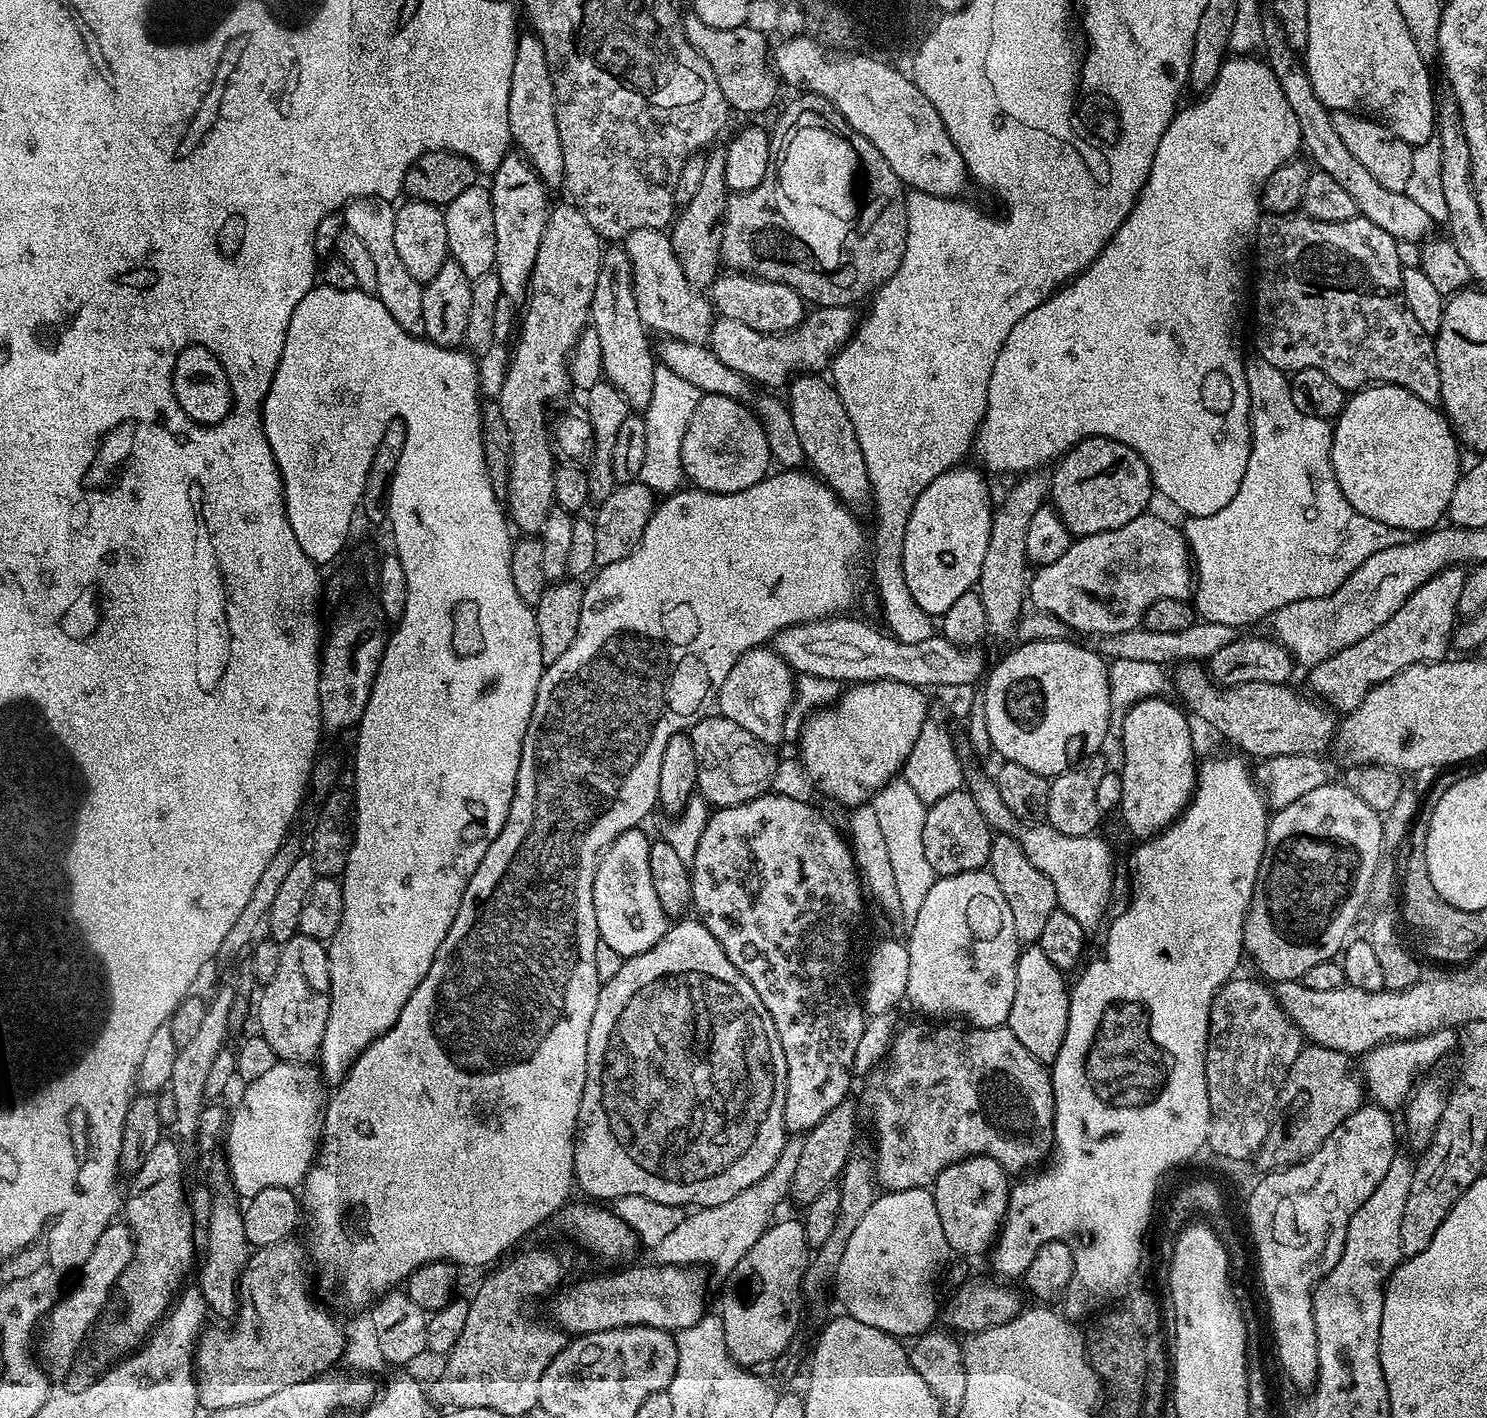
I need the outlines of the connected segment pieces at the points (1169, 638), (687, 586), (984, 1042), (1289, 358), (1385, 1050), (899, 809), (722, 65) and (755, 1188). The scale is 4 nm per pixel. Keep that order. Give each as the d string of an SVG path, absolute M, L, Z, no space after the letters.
M1201 619L1186 626L1186 630L1178 630L1174 634L1158 634L1143 626L1131 628L1121 636L1109 636L1099 641L1098 648L1108 658L1130 658L1137 662L1154 662L1161 666L1175 665L1177 662L1208 662L1218 650L1230 646L1237 640L1237 629L1222 626L1222 622L1210 622Z
M811 471L774 472L741 492L703 492L695 486L673 492L653 512L640 545L626 558L603 565L587 581L582 598L582 618L578 618L578 634L574 642L570 642L570 650L545 667L538 682L534 710L522 742L510 814L498 838L490 842L490 850L486 850L482 862L478 862L478 870L474 870L468 879L466 894L462 894L450 934L446 934L442 946L438 946L434 962L430 962L430 970L426 970L426 978L418 982L414 994L410 994L406 1006L402 1006L396 1024L364 1048L348 1069L347 1076L339 1081L337 1088L340 1089L333 1096L331 1093L324 1105L324 1131L316 1159L304 1176L302 1208L312 1227L310 1256L315 1267L336 1280L350 1303L367 1305L373 1298L403 1285L418 1266L430 1262L446 1260L461 1269L495 1265L517 1247L515 1244L527 1232L534 1231L543 1220L555 1217L569 1203L571 1196L568 1195L574 1192L576 1183L576 1123L582 1090L586 1086L586 1038L590 1034L590 1018L594 1018L602 983L598 969L594 967L594 950L598 950L602 942L598 918L594 918L594 874L600 857L626 830L640 828L652 808L657 807L658 770L662 767L666 742L670 742L674 734L691 729L705 711L703 708L719 697L722 682L726 682L726 674L734 670L734 662L751 648L767 645L790 626L847 613L844 611L856 600L856 571L864 560L864 532L860 529L859 518L852 513L855 511Z
M912 1024L909 1028L901 1027L895 1035L895 1040L886 1057L886 1065L873 1071L867 1077L868 1085L864 1088L864 1104L868 1107L868 1116L872 1119L873 1130L876 1131L874 1159L876 1182L881 1189L901 1192L911 1188L928 1188L936 1183L938 1174L942 1174L942 1170L946 1170L946 1166L957 1164L959 1160L969 1160L972 1156L989 1156L994 1158L994 1162L998 1162L1004 1167L1005 1172L1024 1174L1032 1170L1027 1170L1027 1168L1032 1168L1035 1164L1043 1165L1046 1157L1053 1151L1054 1094L1049 1069L1036 1061L1034 1054L1030 1054L1030 1050L1026 1050L1026 1046L1022 1046L1022 1042L1018 1042L1018 1038L1014 1038L1014 1034L1007 1026L998 1028L956 1027L960 1028L931 1028L928 1024Z
M1289 214L1286 216L1265 215L1257 223L1254 233L1254 248L1256 244L1256 348L1255 351L1270 366L1278 366L1286 374L1313 368L1322 370L1326 378L1338 382L1338 386L1345 390L1359 390L1373 384L1397 384L1400 388L1410 390L1422 402L1436 406L1440 404L1440 375L1436 361L1436 345L1433 337L1422 326L1418 326L1418 318L1410 314L1410 306L1406 306L1402 294L1402 274L1404 269L1398 262L1396 239L1386 230L1378 230L1374 222L1357 214L1353 220L1346 222L1322 222L1303 214Z
M1440 1028L1429 1036L1416 1036L1412 1040L1389 1040L1387 1044L1379 1044L1377 1048L1363 1053L1358 1068L1362 1073L1362 1083L1370 1093L1371 1103L1389 1110L1403 1109L1421 1077L1431 1073L1435 1069L1432 1067L1455 1046L1456 1034L1453 1029Z
M903 778L892 780L880 788L870 803L876 812L877 821L879 821L879 827L881 827L888 849L900 901L900 920L901 923L904 922L904 928L910 930L917 921L918 911L922 910L924 899L927 894L930 894L930 888L938 879L933 866L926 861L926 852L922 843L927 805L918 798L910 784Z
M691 14L685 15L683 21L690 46L710 62L710 70L714 70L714 78L718 78L718 86L722 86L722 94L733 113L764 112L775 102L778 77L770 59L769 37L765 33L747 26L718 30L714 26L706 26L702 18Z
M791 1135L765 1178L760 1178L754 1185L746 1187L741 1193L730 1198L729 1202L695 1209L694 1214L687 1213L682 1222L678 1222L677 1228L673 1229L664 1241L658 1242L658 1246L652 1250L655 1263L680 1267L708 1264L715 1268L720 1278L727 1277L734 1266L746 1256L750 1247L754 1246L765 1230L771 1227L776 1208L783 1199L787 1199L791 1191L793 1173L804 1146L803 1135Z

